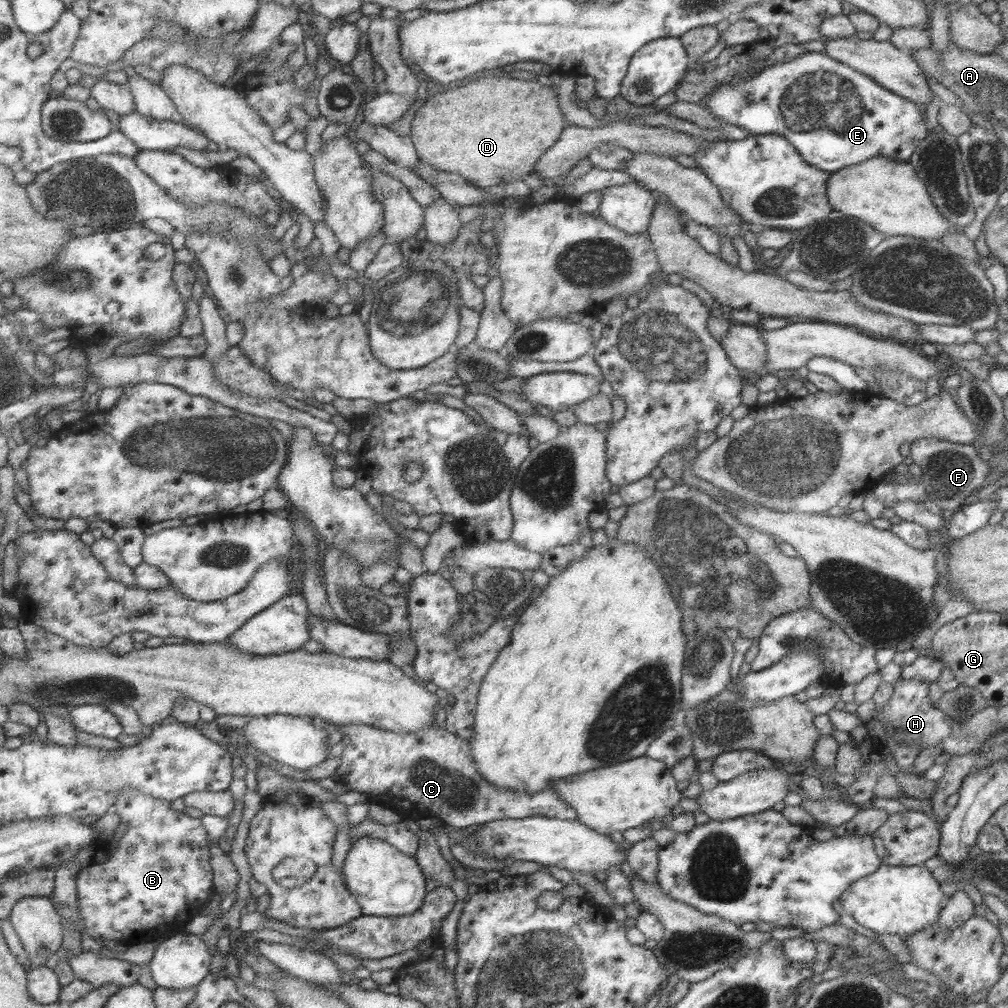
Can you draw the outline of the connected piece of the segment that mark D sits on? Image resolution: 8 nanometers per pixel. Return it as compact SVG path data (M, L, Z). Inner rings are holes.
M483 76L435 94L412 121L412 140L423 162L455 172L483 188L523 180L563 129L563 116L552 87L503 76Z

